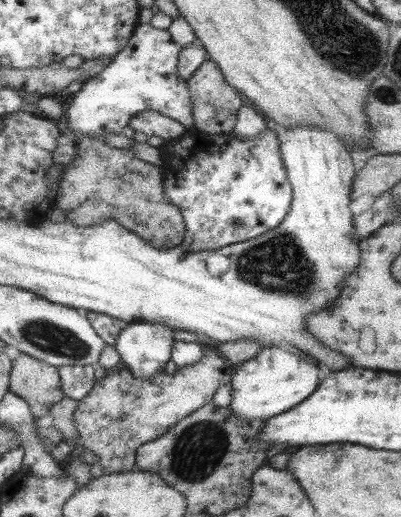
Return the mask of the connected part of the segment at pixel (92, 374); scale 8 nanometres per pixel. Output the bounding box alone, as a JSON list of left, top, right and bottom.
[60,365,101,402]

